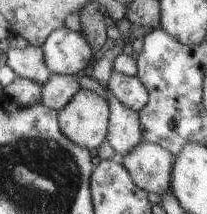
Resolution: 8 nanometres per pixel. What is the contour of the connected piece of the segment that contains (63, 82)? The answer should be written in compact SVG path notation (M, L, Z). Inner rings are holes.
M53 73L49 80L42 84L42 103L60 111L80 90L81 84L75 80L75 76Z

